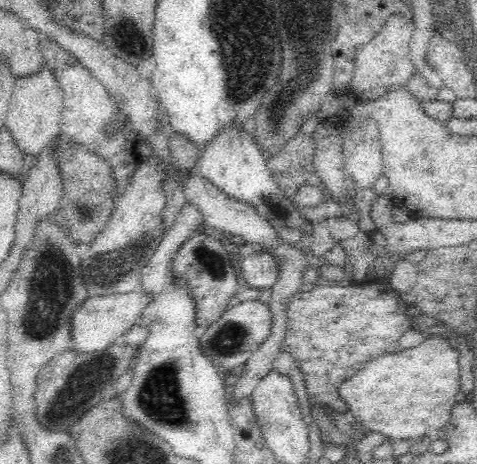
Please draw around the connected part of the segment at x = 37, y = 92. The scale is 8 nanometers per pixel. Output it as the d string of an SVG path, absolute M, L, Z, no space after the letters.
M45 64L37 73L17 79L12 91L5 127L12 135L12 140L14 140L12 143L18 146L22 154L37 158L55 140L60 133L63 98L64 93L60 89L56 77L50 73L50 69Z

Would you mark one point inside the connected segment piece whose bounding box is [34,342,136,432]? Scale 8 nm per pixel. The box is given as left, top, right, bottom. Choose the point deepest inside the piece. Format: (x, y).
(70, 384)

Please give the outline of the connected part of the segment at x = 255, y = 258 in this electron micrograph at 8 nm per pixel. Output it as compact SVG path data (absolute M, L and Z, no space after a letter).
M256 249L253 254L240 257L240 271L246 286L256 290L270 290L279 278L279 261L270 252Z

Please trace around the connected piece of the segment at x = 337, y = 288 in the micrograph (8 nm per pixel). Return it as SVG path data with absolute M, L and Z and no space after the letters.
M319 282L309 292L296 292L288 301L287 321L282 351L294 358L295 366L302 374L307 388L307 398L312 404L330 406L336 412L346 412L346 403L338 395L338 386L354 376L364 364L384 354L402 351L400 337L410 327L406 314L408 304L385 283L335 283Z

